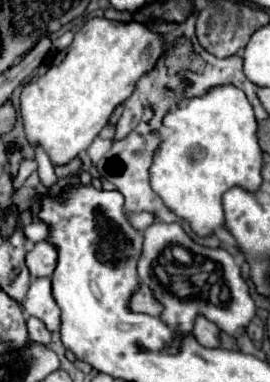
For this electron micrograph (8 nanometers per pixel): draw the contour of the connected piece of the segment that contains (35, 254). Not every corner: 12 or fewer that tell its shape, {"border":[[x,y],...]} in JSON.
{"border":[[39,241],[25,263],[33,277],[49,277],[57,265],[57,251]]}

